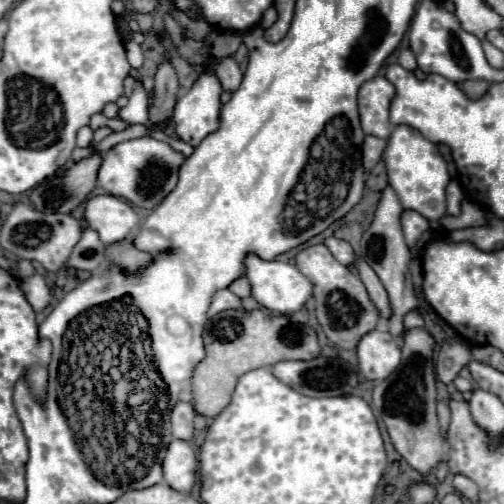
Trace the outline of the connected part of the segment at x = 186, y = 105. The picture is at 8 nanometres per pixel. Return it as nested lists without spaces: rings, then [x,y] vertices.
[[[200,73],[188,93],[184,93],[174,109],[174,129],[182,141],[198,145],[206,135],[218,129],[222,85],[214,73]]]

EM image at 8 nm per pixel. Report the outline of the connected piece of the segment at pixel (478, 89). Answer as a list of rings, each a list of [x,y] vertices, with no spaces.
[[[466,81],[466,83],[462,83],[462,91],[470,99],[480,99],[488,91],[488,87],[490,87],[490,83],[486,83],[486,81]]]

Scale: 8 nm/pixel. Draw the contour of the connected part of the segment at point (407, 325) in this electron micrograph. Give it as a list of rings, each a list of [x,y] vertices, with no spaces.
[[[414,309],[410,311],[406,317],[404,317],[404,329],[412,329],[412,327],[422,327],[424,325],[424,315],[420,309]]]

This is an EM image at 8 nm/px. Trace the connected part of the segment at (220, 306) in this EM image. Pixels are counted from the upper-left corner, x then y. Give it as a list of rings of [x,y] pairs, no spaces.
[[[220,289],[220,291],[216,291],[214,297],[212,297],[208,315],[216,315],[216,313],[220,313],[220,311],[238,309],[238,307],[242,307],[242,305],[240,305],[240,297],[236,297],[230,289]]]

